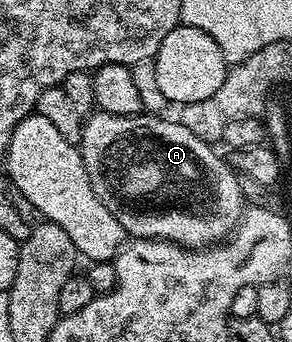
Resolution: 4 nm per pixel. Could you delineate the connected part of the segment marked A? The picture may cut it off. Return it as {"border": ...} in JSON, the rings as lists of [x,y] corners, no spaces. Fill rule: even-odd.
{"border":[[[92,111],[91,115],[83,121],[83,133],[77,145],[81,158],[85,162],[85,170],[89,174],[89,182],[93,186],[93,194],[101,198],[101,202],[121,222],[124,233],[128,237],[136,240],[167,240],[170,244],[179,244],[183,248],[209,248],[213,244],[220,243],[234,232],[239,225],[241,213],[245,208],[243,191],[239,185],[239,176],[226,159],[223,160],[215,153],[216,149],[212,145],[201,142],[193,130],[189,130],[184,124],[180,124],[178,119],[162,120],[164,117],[159,114],[140,114],[138,116],[118,116],[108,112]]]}

